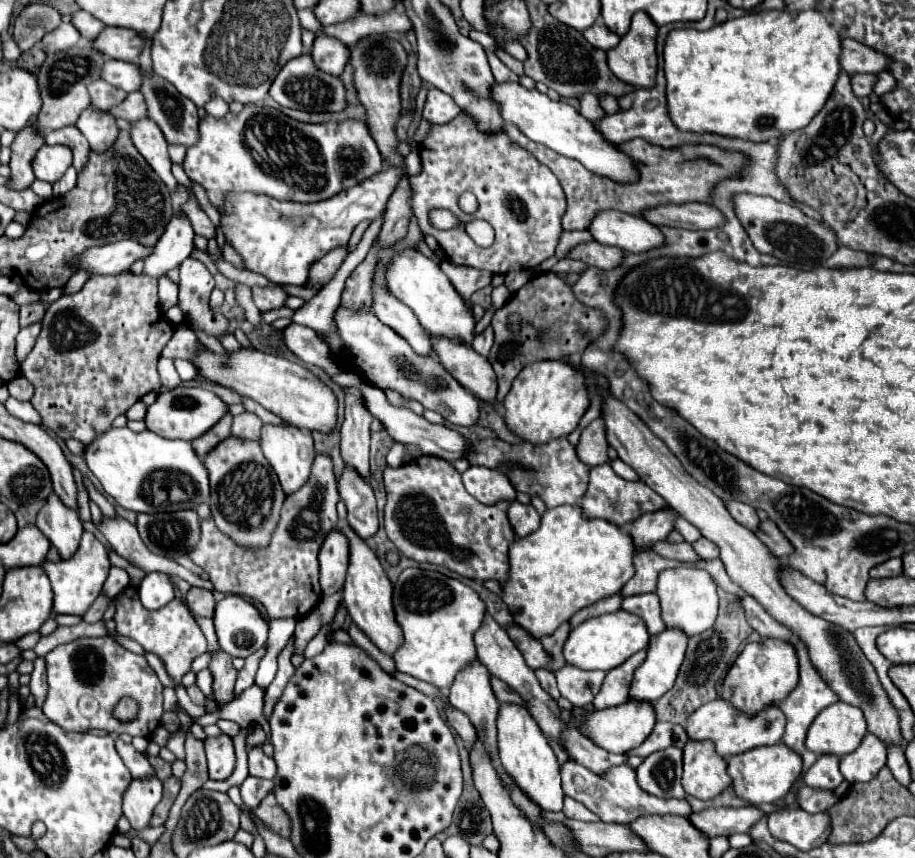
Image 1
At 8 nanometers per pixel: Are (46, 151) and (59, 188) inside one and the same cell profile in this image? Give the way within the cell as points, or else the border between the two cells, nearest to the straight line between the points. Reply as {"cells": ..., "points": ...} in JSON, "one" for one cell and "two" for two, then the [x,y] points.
{"cells":"two","points":[[53,185],[58,180],[60,180],[62,176],[64,176],[66,170],[72,165]]}

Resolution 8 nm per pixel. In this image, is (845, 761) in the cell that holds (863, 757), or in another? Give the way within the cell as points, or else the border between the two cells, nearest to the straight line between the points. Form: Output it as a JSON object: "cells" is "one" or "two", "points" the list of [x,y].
{"cells":"one","points":[[854,760]]}

